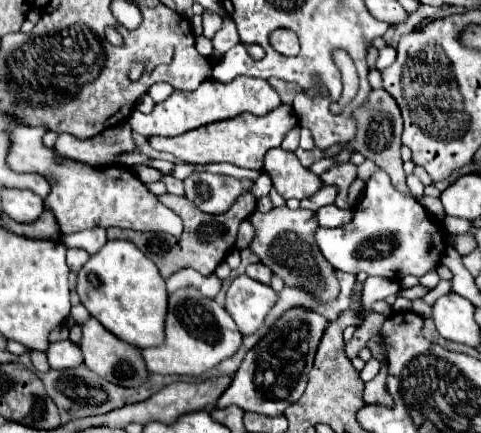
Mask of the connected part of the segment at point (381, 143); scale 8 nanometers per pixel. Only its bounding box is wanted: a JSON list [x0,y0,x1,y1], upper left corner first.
[345,90,413,196]

